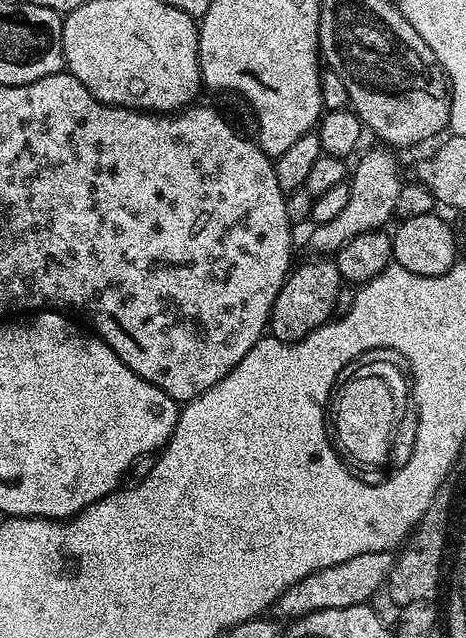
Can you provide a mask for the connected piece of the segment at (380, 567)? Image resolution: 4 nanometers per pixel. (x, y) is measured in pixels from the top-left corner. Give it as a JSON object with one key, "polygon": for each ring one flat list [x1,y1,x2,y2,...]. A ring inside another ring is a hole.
{"polygon":[[365,552,348,562,313,572,278,599,276,612,289,618,307,616,316,610,340,610,344,606,370,604,374,595,386,584,390,572,394,569,396,556,389,552]]}

